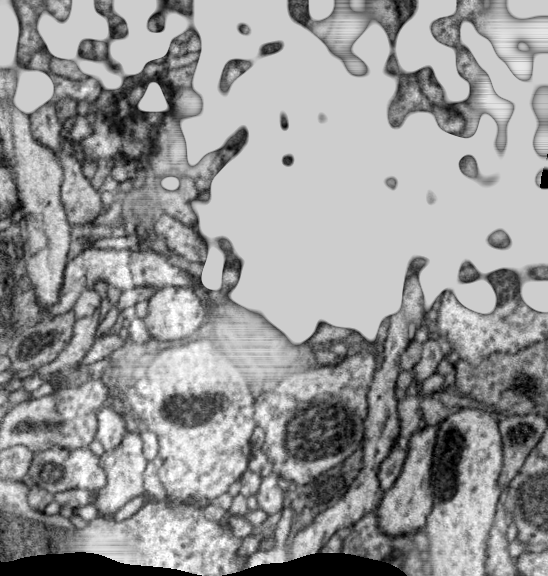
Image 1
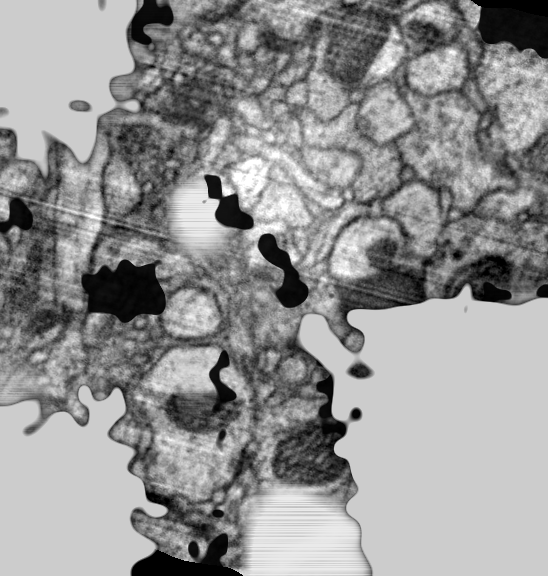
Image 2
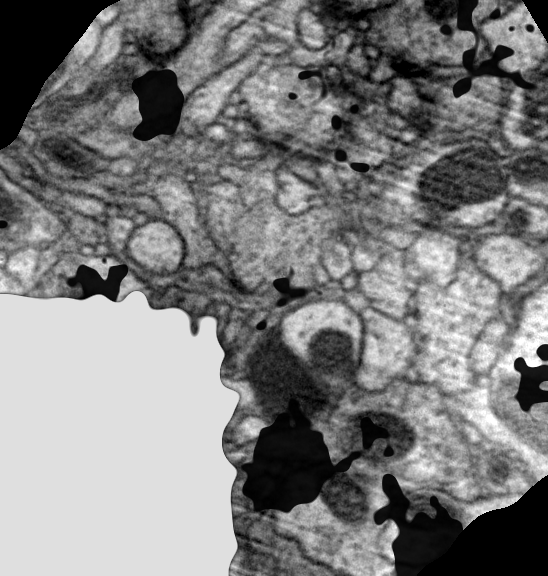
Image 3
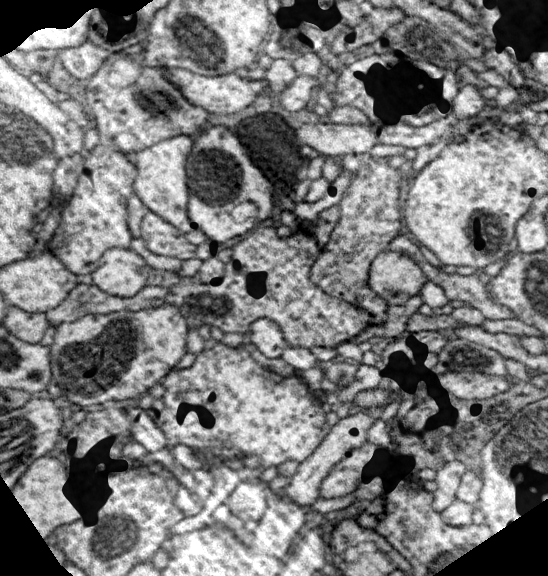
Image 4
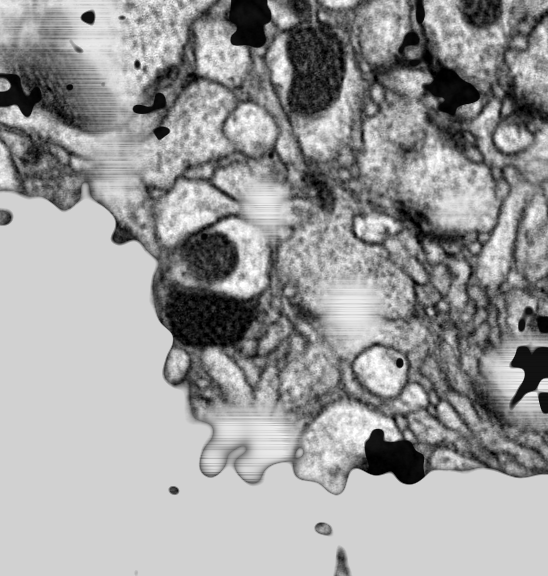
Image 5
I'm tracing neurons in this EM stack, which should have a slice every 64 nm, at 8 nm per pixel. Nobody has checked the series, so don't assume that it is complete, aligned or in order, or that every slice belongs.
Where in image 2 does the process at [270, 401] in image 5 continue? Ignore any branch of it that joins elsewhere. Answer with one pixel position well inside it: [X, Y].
[294, 370]

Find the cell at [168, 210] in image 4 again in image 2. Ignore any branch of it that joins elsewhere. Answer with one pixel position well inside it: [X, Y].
[414, 205]

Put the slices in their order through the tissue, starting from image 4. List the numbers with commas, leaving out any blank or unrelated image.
4, 5, 3, 1, 2

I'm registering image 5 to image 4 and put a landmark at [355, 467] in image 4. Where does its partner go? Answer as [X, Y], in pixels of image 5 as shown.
[530, 245]

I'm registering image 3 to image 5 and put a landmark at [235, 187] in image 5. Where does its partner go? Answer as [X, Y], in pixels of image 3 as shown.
[385, 302]

